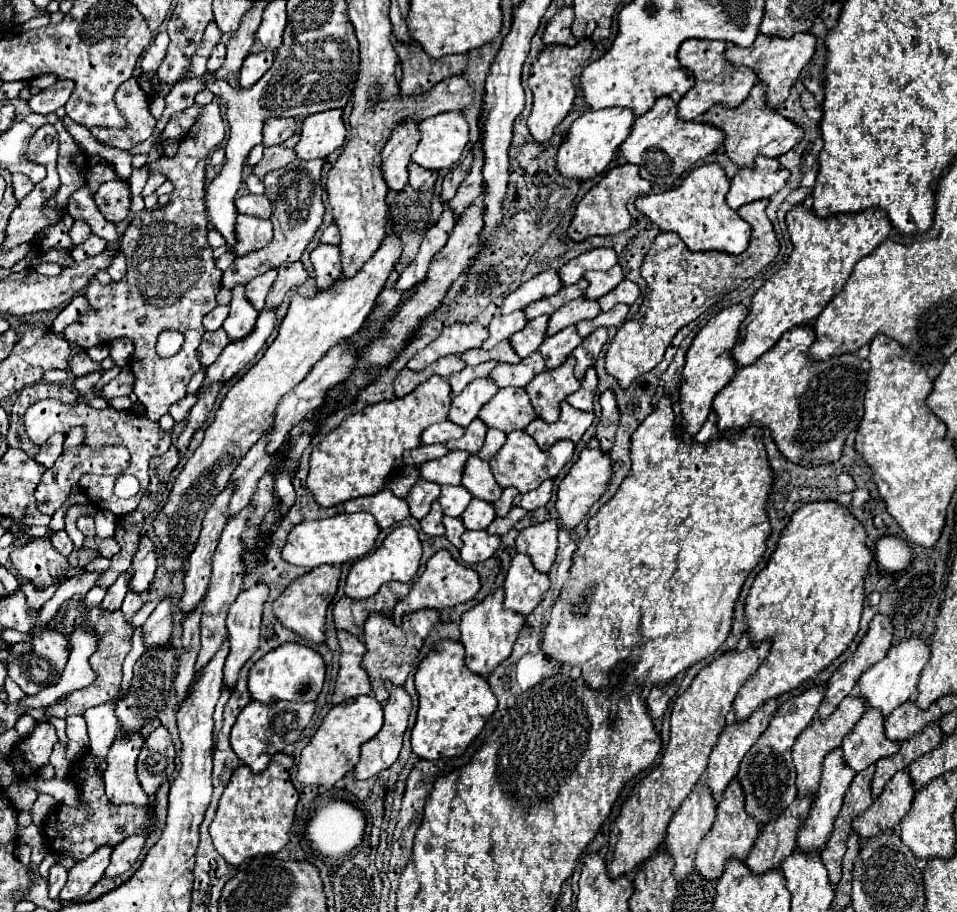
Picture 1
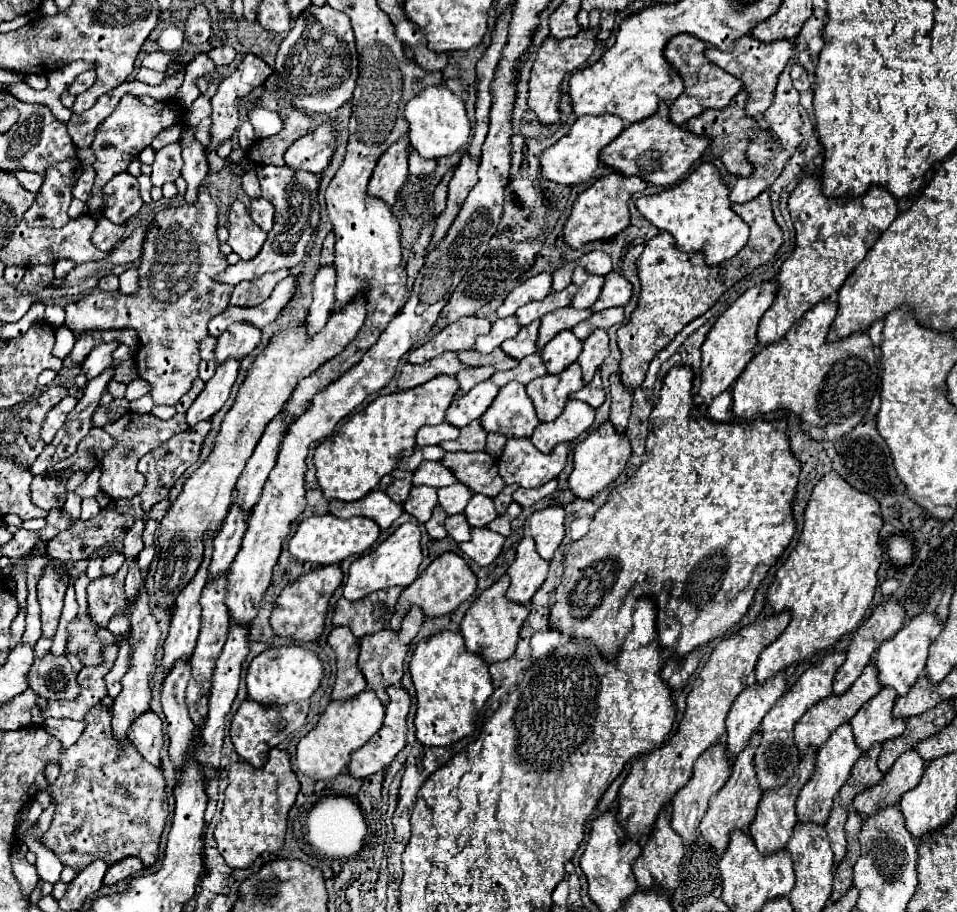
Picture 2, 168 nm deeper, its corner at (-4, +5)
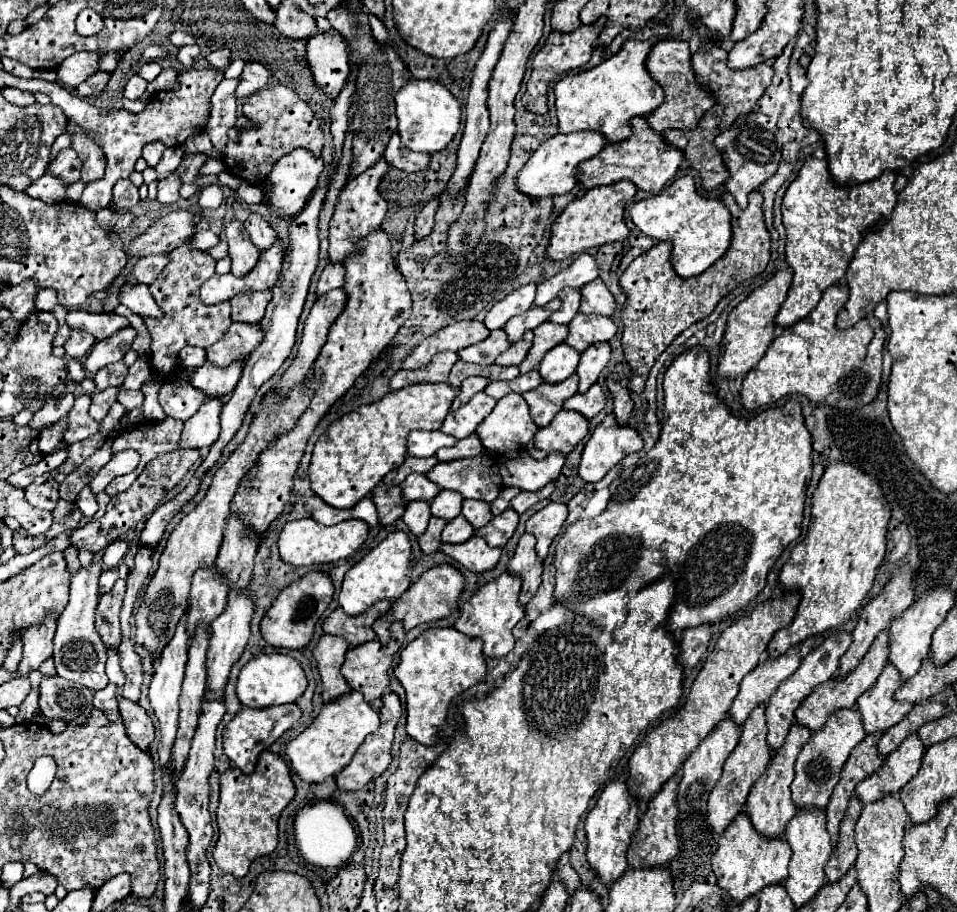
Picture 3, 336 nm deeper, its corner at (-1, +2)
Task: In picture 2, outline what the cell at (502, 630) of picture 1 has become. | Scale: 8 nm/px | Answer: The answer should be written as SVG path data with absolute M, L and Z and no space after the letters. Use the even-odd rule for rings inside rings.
M505 574L491 588L487 588L487 590L481 592L481 596L467 610L467 614L465 614L463 622L461 622L461 634L465 638L467 652L477 654L487 664L501 662L501 660L507 660L507 658L513 656L521 624L529 616L529 610L525 606L507 600L507 596L505 596L507 588L509 588L509 576Z

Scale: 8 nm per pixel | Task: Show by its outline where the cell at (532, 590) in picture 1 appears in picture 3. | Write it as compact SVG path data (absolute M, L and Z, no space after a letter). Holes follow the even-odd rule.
M524 533L518 541L516 553L508 563L508 571L522 577L522 591L520 591L520 605L526 605L538 591L542 583L542 559L534 551L534 535Z

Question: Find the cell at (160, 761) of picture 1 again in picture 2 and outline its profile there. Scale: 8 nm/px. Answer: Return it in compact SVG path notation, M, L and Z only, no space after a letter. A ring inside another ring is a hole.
M145 712L133 722L129 728L129 740L137 748L137 752L153 766L161 766L161 750L163 750L163 722L155 712Z

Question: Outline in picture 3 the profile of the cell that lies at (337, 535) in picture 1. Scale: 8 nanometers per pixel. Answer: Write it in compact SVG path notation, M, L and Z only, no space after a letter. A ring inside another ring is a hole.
M308 517L308 519L300 519L284 525L278 539L278 549L284 563L290 563L294 567L308 567L308 565L332 563L352 555L366 541L366 537L368 537L368 523L360 519L348 519L338 525L326 527Z

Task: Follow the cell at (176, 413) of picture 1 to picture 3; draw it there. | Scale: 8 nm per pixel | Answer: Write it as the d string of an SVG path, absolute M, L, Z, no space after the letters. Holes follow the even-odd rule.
M166 381L160 389L158 403L162 405L162 409L168 417L186 421L194 415L194 411L200 409L204 399L202 399L202 395L198 395L198 391L194 391L194 387L190 387L190 383L178 385L178 383Z

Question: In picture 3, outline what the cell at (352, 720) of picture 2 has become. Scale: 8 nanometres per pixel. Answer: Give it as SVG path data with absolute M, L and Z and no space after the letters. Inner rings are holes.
M350 691L342 695L342 699L334 699L326 703L318 717L286 745L286 755L290 759L292 769L306 783L322 783L326 777L338 775L354 757L356 749L364 741L366 735L374 733L380 725L378 713L364 701L358 691Z

